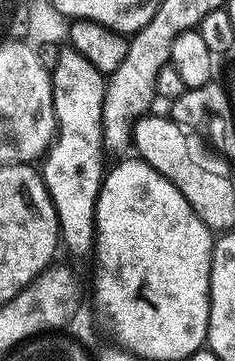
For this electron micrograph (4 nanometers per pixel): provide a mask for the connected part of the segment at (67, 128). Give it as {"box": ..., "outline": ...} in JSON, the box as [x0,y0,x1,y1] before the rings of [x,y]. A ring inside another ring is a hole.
{"box":[41,47,107,249],"outline":[[[70,47],[60,48],[57,67],[50,74],[57,132],[41,161],[43,182],[55,204],[66,248],[67,245],[71,249],[83,249],[86,245],[88,248],[93,237],[90,232],[83,233],[83,221],[94,222],[95,201],[105,176],[103,104],[107,82],[85,55]],[[67,237],[71,238],[67,241]]]}

